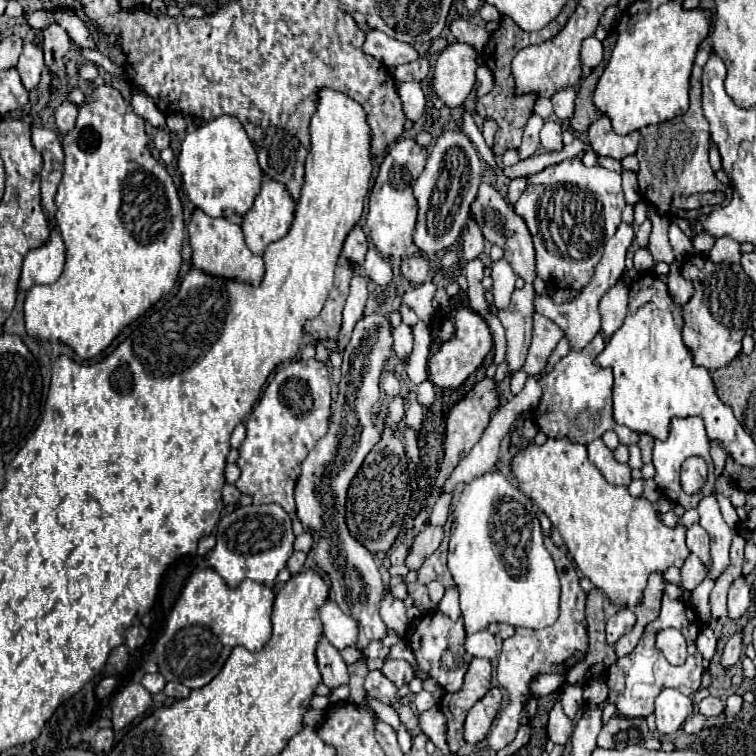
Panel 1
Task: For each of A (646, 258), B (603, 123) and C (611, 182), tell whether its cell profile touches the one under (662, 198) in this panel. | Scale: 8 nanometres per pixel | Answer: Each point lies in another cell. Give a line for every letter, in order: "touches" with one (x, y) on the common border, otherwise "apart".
A: apart
B: touches (638, 142)
C: apart

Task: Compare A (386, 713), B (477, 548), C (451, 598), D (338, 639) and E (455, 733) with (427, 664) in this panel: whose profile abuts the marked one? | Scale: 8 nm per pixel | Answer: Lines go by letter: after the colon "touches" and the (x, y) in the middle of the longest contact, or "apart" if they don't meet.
A: apart
B: touches (464, 625)
C: touches (446, 615)
D: apart
E: touches (462, 679)

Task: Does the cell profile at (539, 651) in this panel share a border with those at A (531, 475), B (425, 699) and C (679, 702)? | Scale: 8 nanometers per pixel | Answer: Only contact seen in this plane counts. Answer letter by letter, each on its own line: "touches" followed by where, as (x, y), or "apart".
A: touches (572, 561)
B: apart
C: apart

